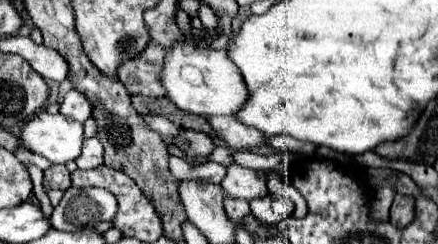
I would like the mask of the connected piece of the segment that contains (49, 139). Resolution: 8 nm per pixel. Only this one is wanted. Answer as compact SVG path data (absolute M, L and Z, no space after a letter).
M42 111L26 121L20 141L28 151L38 153L52 163L68 163L80 157L84 127L62 113L52 115Z

